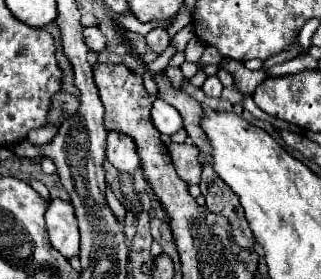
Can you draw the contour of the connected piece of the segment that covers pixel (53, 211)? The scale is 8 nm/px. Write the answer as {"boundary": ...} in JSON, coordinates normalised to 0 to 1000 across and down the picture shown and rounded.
{"boundary":[[[162,713],[143,749],[143,821],[150,857],[168,892],[181,892],[206,928],[243,914],[243,799],[231,778],[231,749],[212,720]]]}

